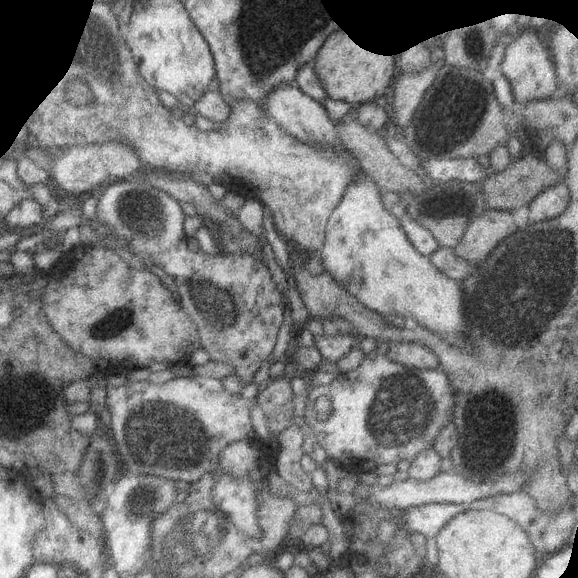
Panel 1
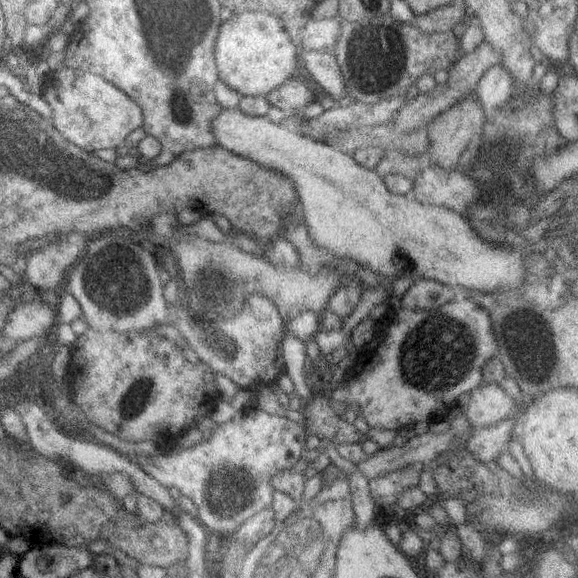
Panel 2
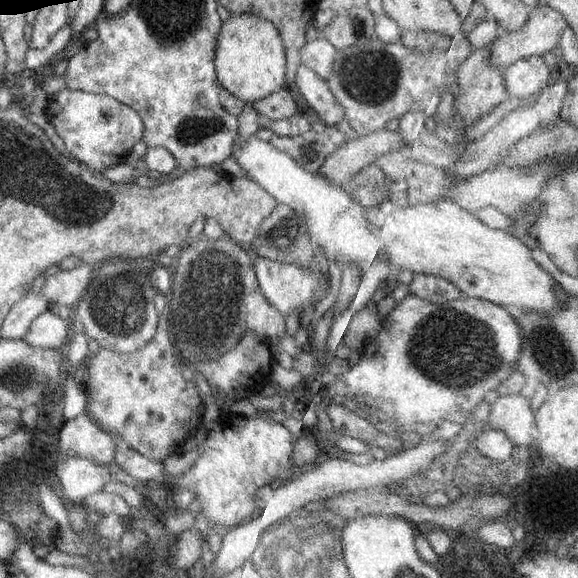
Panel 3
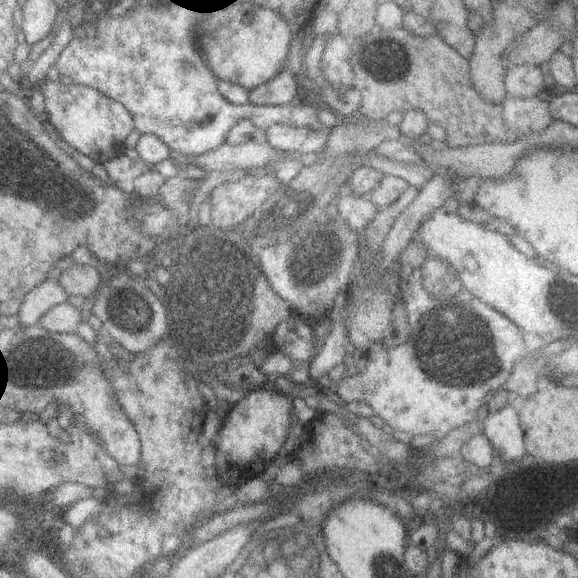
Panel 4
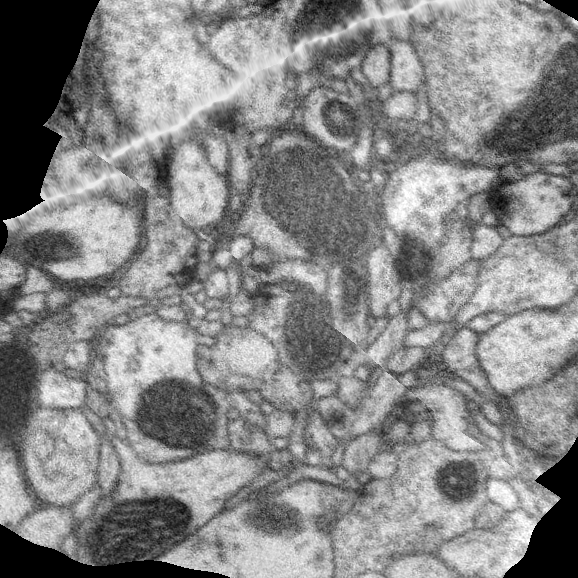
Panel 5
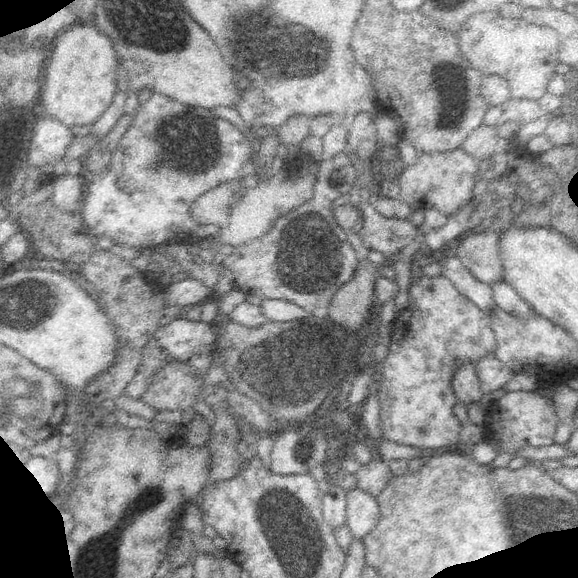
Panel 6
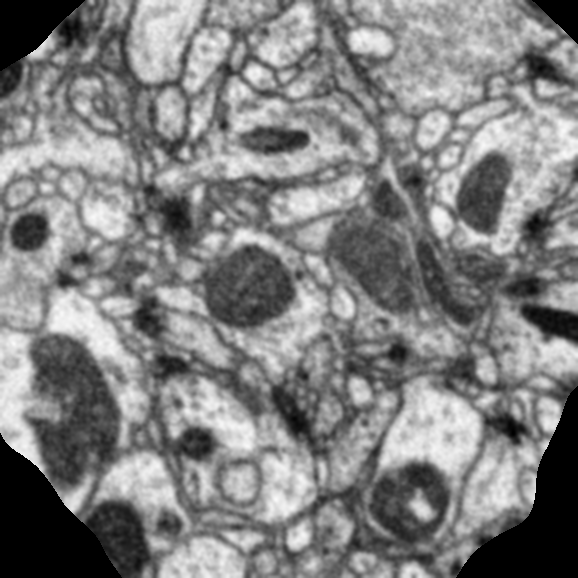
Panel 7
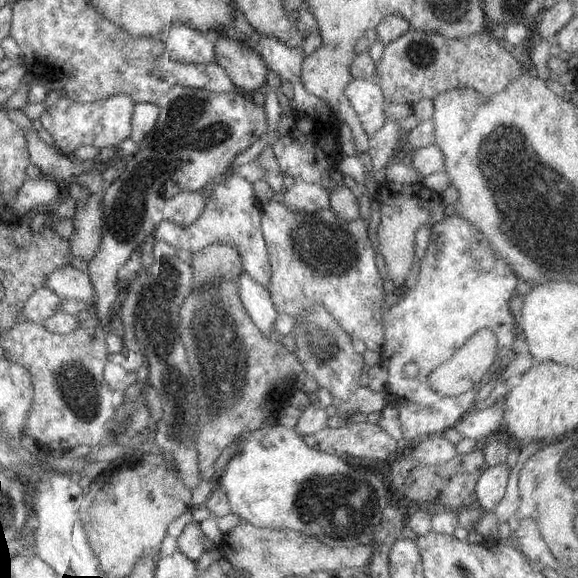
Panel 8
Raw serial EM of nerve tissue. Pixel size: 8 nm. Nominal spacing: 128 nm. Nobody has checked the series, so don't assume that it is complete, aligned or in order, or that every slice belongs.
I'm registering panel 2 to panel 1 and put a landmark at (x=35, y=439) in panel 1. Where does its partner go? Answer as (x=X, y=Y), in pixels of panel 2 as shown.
(x=123, y=531)

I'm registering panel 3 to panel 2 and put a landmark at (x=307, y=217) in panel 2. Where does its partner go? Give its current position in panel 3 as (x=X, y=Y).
(x=300, y=238)

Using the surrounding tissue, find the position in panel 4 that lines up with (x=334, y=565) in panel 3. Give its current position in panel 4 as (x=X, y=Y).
(x=327, y=571)

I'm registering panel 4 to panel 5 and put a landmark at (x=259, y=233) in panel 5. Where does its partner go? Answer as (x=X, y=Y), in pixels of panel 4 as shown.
(x=264, y=336)

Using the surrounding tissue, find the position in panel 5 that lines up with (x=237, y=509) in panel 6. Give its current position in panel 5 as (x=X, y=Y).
(x=262, y=45)

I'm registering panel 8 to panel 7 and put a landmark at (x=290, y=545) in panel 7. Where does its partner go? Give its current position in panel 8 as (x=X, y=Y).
(x=459, y=453)

